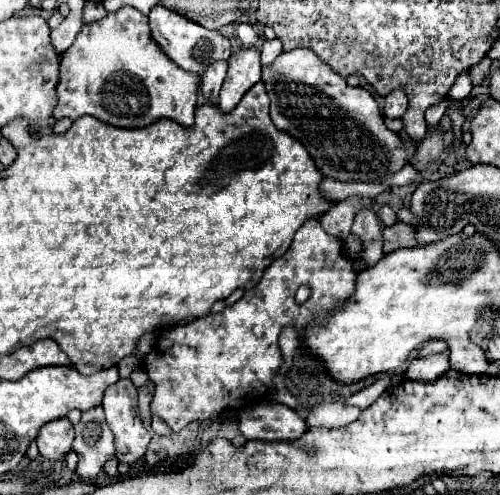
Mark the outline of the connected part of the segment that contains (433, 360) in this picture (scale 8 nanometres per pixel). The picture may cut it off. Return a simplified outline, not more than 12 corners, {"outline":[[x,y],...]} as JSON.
{"outline":[[448,352],[408,362],[406,380],[432,382],[448,370]]}

